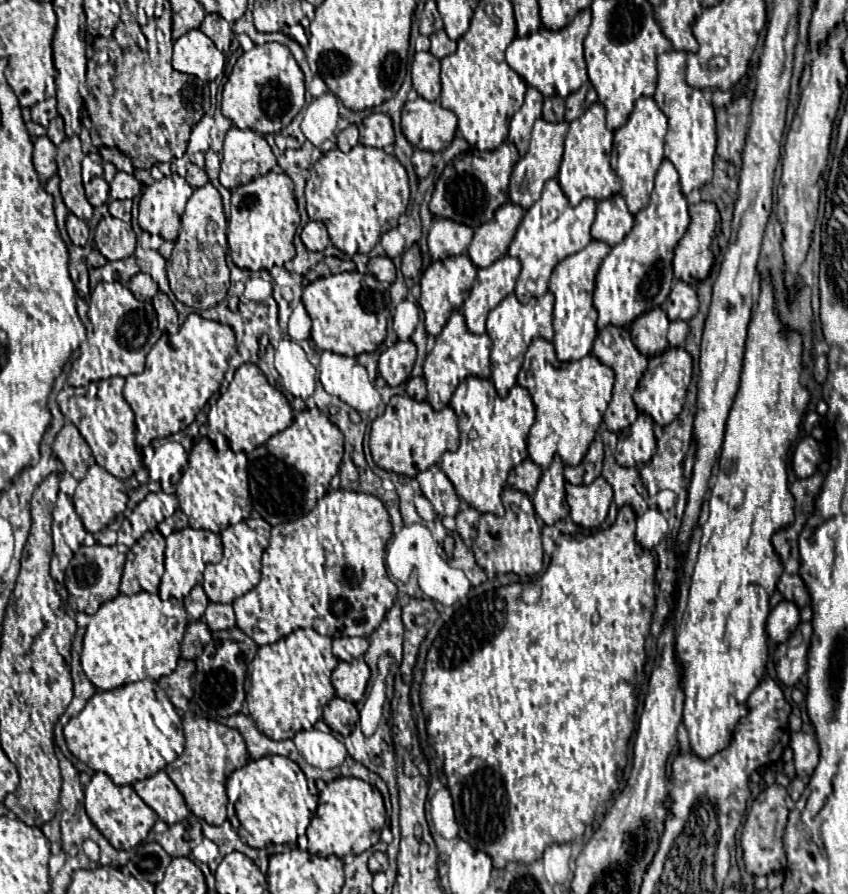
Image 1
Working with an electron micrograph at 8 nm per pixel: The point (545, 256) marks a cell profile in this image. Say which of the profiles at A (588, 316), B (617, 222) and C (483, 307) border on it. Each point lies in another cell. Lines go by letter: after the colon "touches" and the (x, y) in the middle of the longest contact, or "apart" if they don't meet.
A: touches (563, 259)
B: touches (593, 221)
C: touches (519, 271)

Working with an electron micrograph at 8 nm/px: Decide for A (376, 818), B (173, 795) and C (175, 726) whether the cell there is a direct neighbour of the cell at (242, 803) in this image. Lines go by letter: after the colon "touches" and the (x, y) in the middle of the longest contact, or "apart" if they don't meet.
A: touches (311, 820)
B: apart
C: apart

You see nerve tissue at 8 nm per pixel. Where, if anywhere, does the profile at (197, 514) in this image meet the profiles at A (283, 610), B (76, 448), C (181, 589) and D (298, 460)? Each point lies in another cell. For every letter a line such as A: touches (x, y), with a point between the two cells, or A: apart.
A: apart
B: apart
C: touches (204, 529)
D: touches (249, 491)

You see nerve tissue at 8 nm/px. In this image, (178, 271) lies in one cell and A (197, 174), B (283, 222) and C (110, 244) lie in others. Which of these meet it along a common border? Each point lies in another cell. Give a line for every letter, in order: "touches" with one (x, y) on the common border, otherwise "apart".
A: touches (201, 186)
B: touches (226, 235)
C: apart

